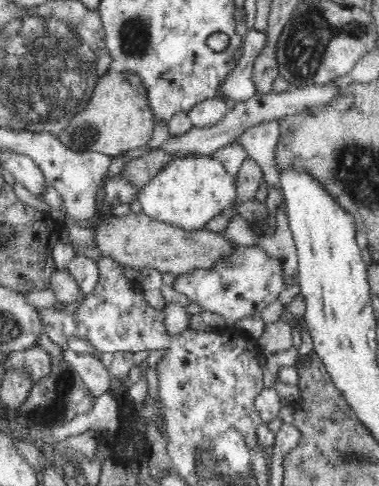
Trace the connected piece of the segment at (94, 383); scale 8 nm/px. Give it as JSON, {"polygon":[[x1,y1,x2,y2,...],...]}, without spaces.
{"polygon":[[69,348,64,352,64,360,77,371,95,399,105,392,112,392,111,375,106,366,93,354,75,353]]}

